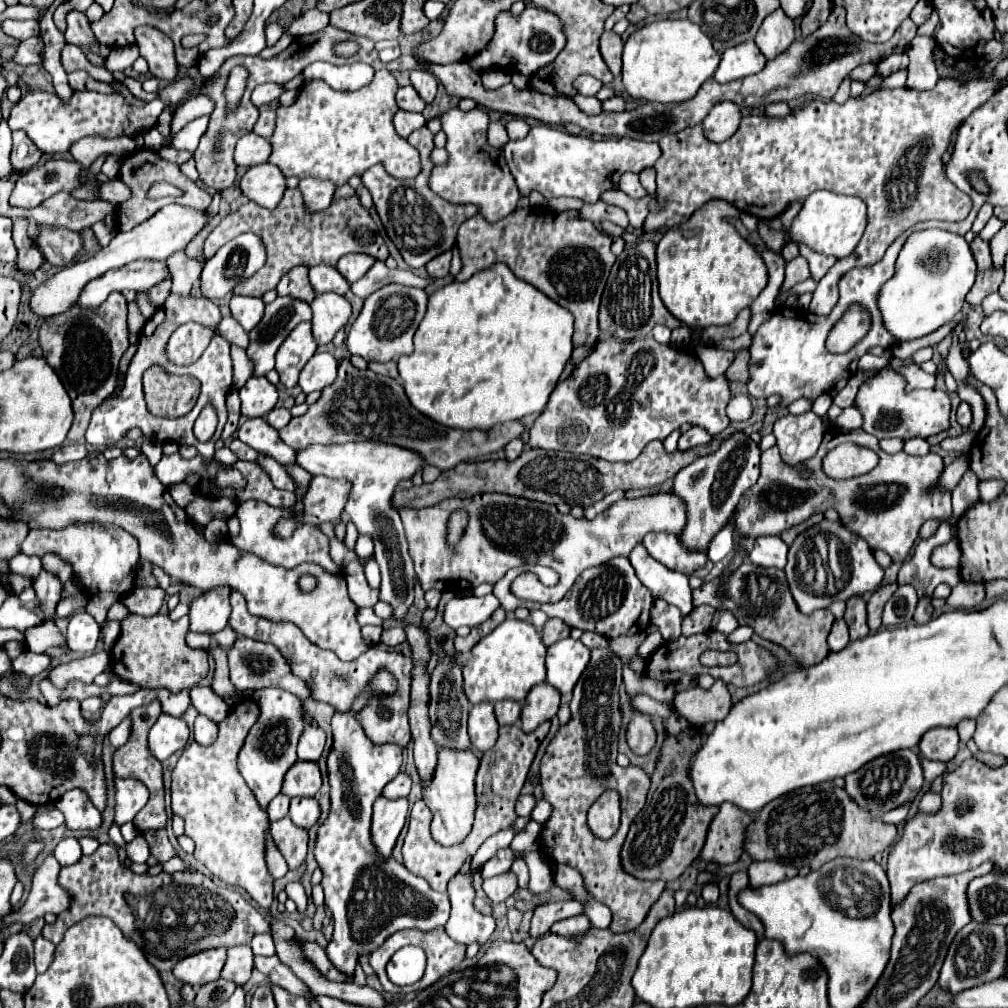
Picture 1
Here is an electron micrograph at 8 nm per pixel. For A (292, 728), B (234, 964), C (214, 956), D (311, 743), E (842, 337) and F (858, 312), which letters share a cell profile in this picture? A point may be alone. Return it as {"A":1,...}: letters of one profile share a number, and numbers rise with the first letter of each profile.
{"A":1,"B":2,"C":3,"D":4,"E":5,"F":5}

